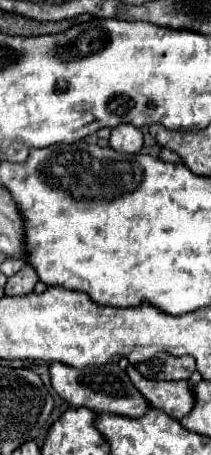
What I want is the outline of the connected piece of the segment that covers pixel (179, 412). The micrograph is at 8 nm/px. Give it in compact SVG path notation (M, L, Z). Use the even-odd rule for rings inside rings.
M127 366L127 376L133 386L145 396L149 406L163 410L167 416L175 416L177 420L187 416L193 408L193 392L185 380L179 382L157 382L143 378L135 366Z

